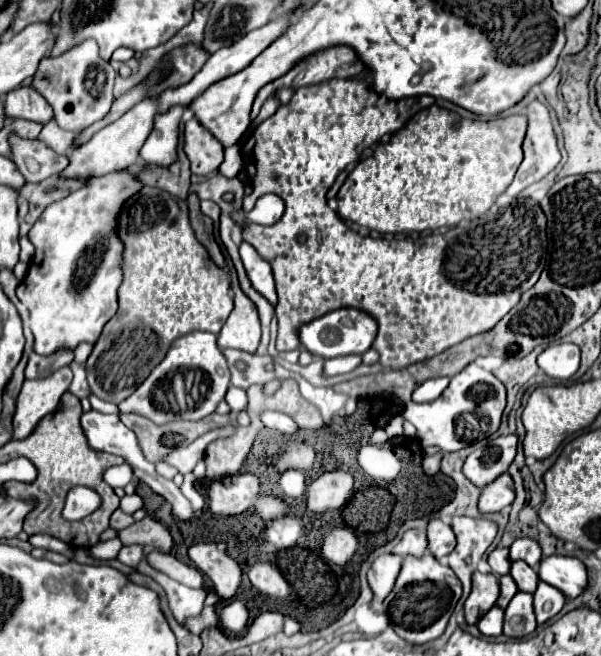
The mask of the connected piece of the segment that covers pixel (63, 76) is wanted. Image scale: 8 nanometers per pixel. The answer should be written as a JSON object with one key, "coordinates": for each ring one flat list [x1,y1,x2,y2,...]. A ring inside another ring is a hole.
{"coordinates":[[93,39,81,43,73,51,67,51,61,57,47,57,41,59,39,69,33,79,33,87,41,91,41,95,49,101,55,113,55,121,61,129,79,133,81,129,93,125,95,121,103,119,113,103,113,81,115,69,99,57,97,43],[87,75,89,75,89,91,87,91]]}

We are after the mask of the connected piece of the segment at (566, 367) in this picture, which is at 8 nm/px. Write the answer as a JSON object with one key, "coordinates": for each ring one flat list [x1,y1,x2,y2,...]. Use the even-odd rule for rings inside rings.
{"coordinates":[[575,343,551,345,541,351,537,365,553,379,569,379,579,369,579,347]]}

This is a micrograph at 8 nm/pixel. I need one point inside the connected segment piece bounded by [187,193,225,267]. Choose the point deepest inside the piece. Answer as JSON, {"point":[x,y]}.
{"point":[201,224]}

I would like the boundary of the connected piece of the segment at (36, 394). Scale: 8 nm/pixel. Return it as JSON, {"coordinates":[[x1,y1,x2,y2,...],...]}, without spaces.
{"coordinates":[[61,367,43,379,27,379,17,399,17,411,13,417,13,439,27,437,45,415,53,413,69,383,71,367]]}

